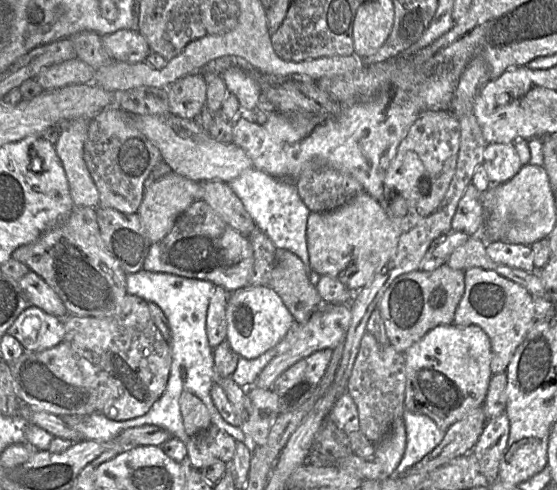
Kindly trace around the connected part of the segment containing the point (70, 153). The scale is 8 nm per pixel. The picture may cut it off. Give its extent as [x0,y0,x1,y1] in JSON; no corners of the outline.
[54,120,99,208]

